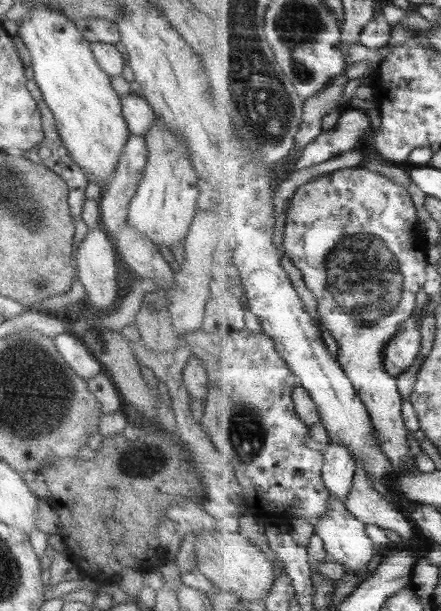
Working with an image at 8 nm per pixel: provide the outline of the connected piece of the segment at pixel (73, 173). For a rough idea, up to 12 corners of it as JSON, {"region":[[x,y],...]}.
{"region":[[35,80],[26,86],[40,111],[43,139],[16,154],[50,169],[67,184],[77,220],[88,179],[61,143]]}

